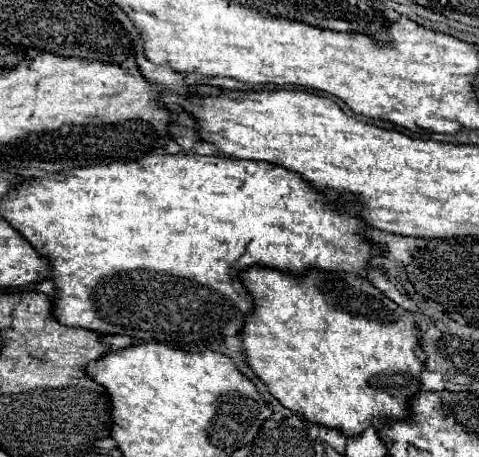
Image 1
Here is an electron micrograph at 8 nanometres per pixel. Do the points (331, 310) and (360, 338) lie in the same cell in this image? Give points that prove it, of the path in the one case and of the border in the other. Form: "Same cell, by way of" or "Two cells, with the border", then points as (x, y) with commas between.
Same cell, by way of (340, 323), (346, 337)

